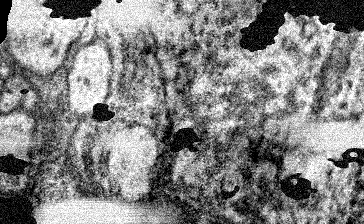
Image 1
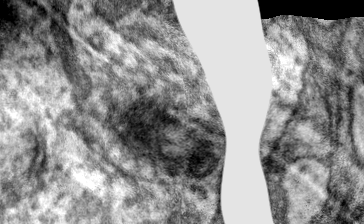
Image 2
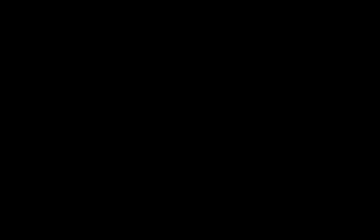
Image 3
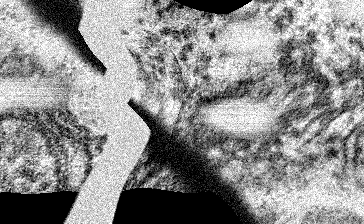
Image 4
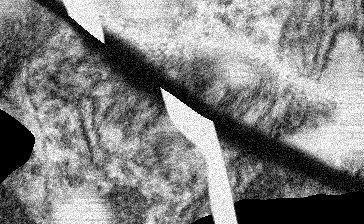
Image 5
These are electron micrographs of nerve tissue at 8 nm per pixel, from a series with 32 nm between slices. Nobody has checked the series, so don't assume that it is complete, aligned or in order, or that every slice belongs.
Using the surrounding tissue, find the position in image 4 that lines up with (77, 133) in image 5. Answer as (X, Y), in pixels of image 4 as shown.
(362, 161)

